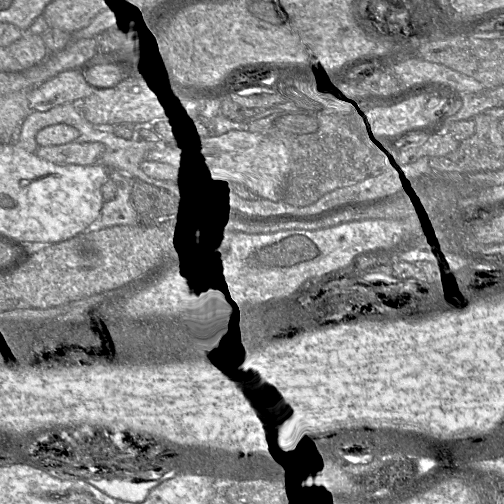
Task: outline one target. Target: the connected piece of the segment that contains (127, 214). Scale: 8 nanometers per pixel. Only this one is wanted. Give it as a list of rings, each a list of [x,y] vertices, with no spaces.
[[[109,168],[109,180],[116,183],[116,195],[107,202],[104,202],[99,217],[92,222],[86,231],[98,231],[116,225],[137,224],[137,213],[132,205],[131,191],[133,182],[138,179],[131,179],[124,173]]]

